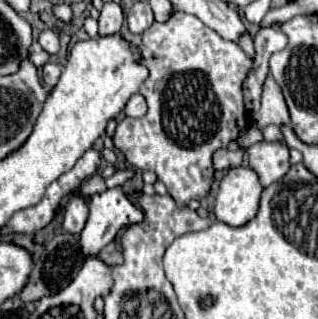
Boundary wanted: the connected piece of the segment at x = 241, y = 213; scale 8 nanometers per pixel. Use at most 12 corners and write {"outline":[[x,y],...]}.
{"outline":[[248,166],[220,182],[214,214],[230,226],[256,216],[262,184]]}

